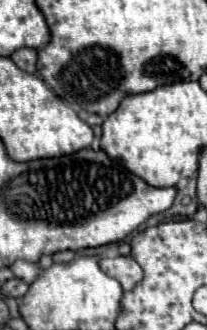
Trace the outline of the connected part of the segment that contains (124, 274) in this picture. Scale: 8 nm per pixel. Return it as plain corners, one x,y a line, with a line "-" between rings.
119,255
115,259
103,257
103,259
99,259
99,267
107,275
115,277
123,285
123,291
133,289
143,279
143,269
139,267
139,263
133,257
123,257
123,255

